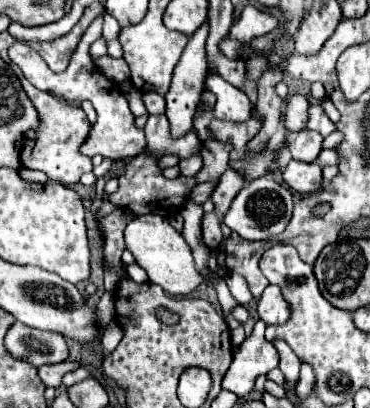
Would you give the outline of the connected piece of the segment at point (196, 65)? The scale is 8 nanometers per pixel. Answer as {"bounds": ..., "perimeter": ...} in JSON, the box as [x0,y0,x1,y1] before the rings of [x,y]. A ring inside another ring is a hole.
{"bounds":[165,24,209,138],"perimeter":[[[203,24],[191,38],[189,44],[185,46],[179,66],[175,66],[173,70],[173,80],[169,86],[169,92],[165,94],[167,100],[167,118],[169,118],[169,126],[171,126],[171,136],[179,138],[185,136],[191,130],[191,122],[193,122],[193,114],[197,110],[197,102],[199,102],[199,92],[203,86],[203,78],[207,74],[207,58],[205,58],[205,40],[209,34],[209,24]]]}

